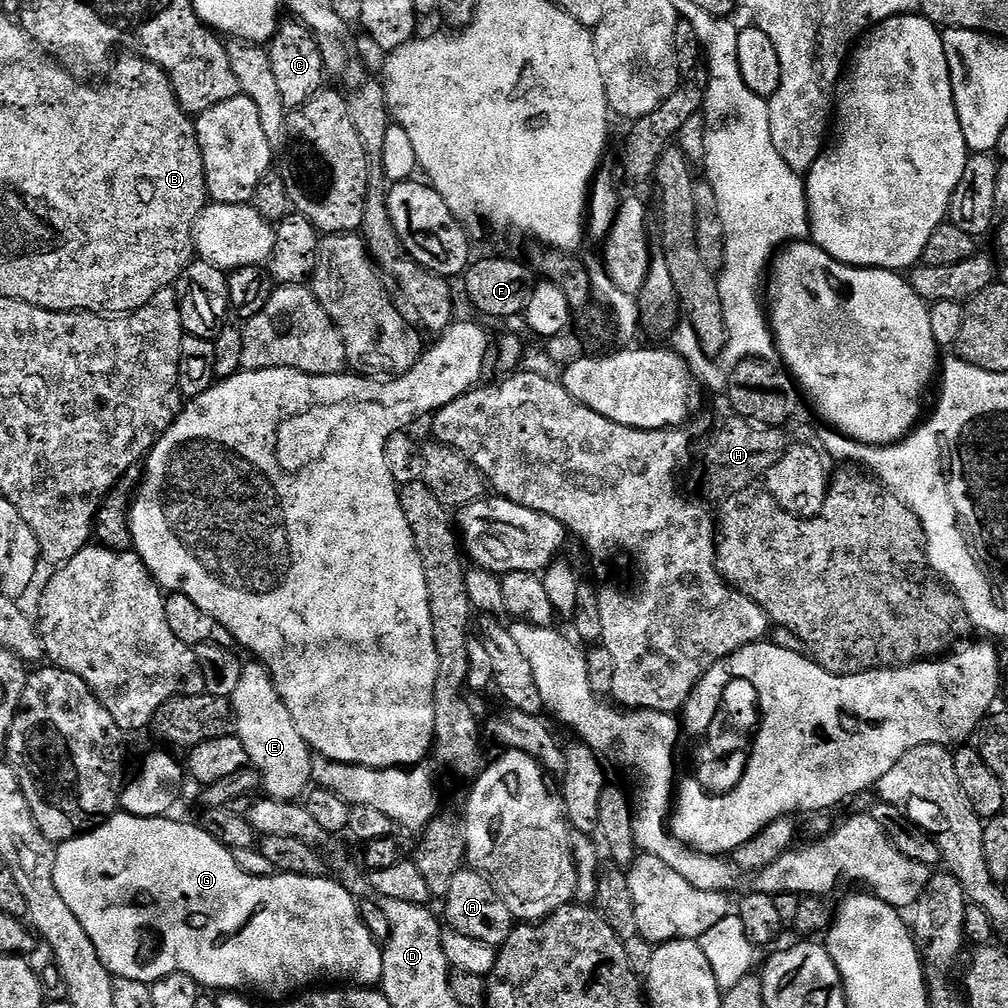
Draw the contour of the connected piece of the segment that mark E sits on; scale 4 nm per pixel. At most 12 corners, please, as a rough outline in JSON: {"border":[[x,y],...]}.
{"border":[[244,664],[234,735],[265,797],[299,801],[314,753],[272,676]]}

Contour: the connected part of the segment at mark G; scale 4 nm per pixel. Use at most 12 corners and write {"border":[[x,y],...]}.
{"border":[[108,817],[54,886],[113,977],[283,1001],[375,989],[324,876],[200,827]]}

